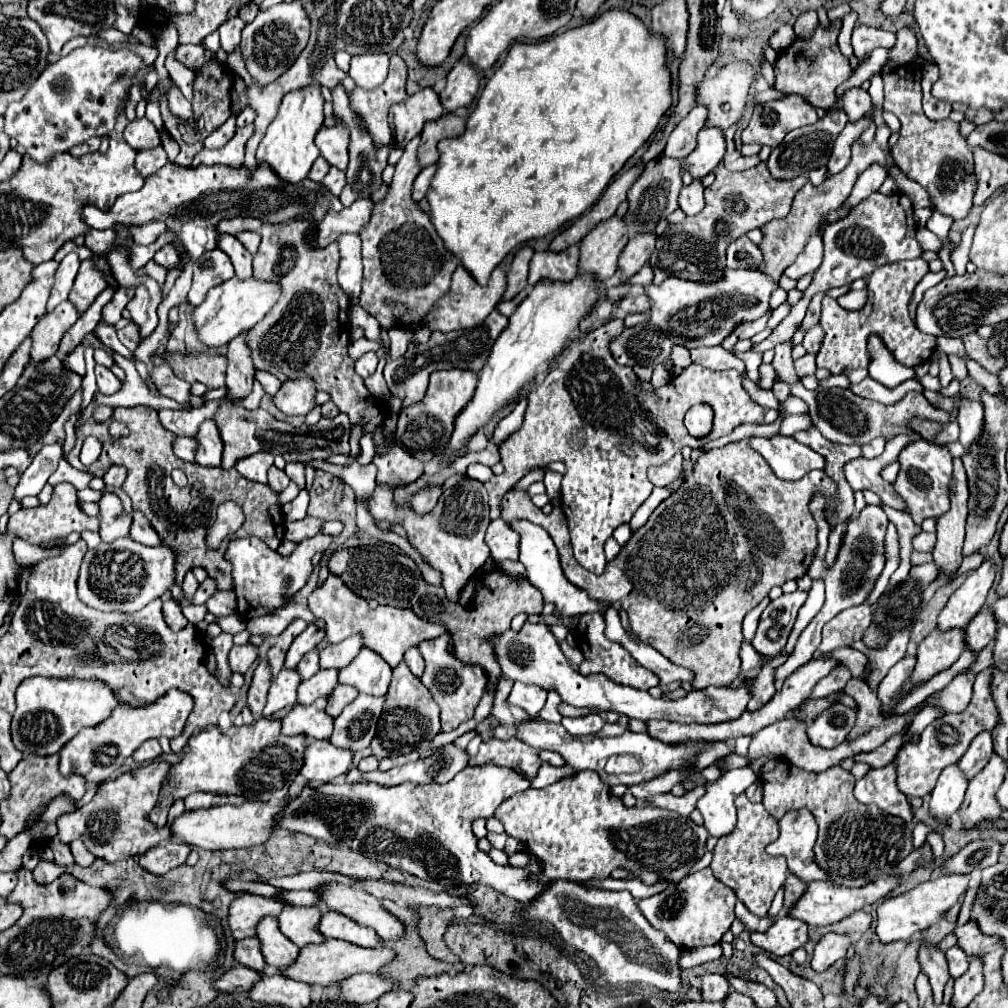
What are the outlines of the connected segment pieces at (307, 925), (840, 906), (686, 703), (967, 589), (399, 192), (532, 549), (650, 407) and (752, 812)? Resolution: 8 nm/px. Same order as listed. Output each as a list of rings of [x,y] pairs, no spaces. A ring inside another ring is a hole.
[[[284,907],[278,915],[280,931],[298,947],[310,943],[322,943],[324,937],[318,933],[318,907]]]
[[[888,875],[884,879],[878,879],[870,885],[864,885],[860,889],[850,889],[850,887],[836,887],[834,883],[824,883],[824,881],[814,881],[806,887],[806,891],[802,893],[802,897],[788,909],[790,917],[796,917],[800,921],[804,921],[808,927],[824,927],[824,925],[832,925],[838,923],[840,919],[848,917],[852,911],[862,909],[864,905],[872,905],[880,899],[884,899],[896,885],[900,883],[900,879],[896,879],[894,875]]]
[[[524,623],[518,633],[512,629],[488,639],[494,647],[496,661],[500,665],[500,671],[504,677],[510,677],[514,681],[522,681],[528,685],[538,685],[546,691],[556,689],[564,703],[574,707],[590,707],[594,711],[614,711],[620,715],[628,715],[632,719],[666,719],[666,721],[678,721],[678,723],[722,723],[732,721],[746,709],[746,701],[750,695],[746,693],[746,685],[734,689],[726,687],[706,687],[704,691],[690,691],[682,699],[654,699],[648,695],[648,691],[638,691],[630,687],[622,687],[608,677],[602,675],[580,675],[572,669],[570,661],[564,657],[564,653],[558,647],[558,641],[548,631],[544,623],[532,625]]]
[[[984,561],[968,579],[952,593],[950,601],[938,615],[938,631],[948,631],[956,627],[966,627],[968,621],[984,607],[986,595],[994,583],[994,565]]]
[[[414,137],[404,147],[404,155],[396,165],[392,183],[388,185],[386,199],[374,203],[368,225],[364,225],[358,233],[362,239],[362,261],[364,261],[360,307],[368,311],[372,317],[376,317],[384,329],[390,329],[396,323],[400,325],[420,323],[422,317],[426,315],[426,309],[434,305],[434,299],[448,293],[450,277],[458,267],[454,257],[450,257],[450,253],[442,249],[442,241],[438,241],[438,233],[434,233],[434,227],[430,225],[426,213],[420,211],[414,201],[410,201],[410,185],[414,183],[414,177],[420,173],[416,159],[418,141],[420,137]],[[386,299],[406,303],[410,309],[406,319],[394,321],[390,309],[386,309],[384,305]]]
[[[516,521],[516,523],[510,523],[510,527],[514,531],[518,531],[518,535],[520,535],[520,561],[526,567],[528,579],[534,587],[538,587],[542,591],[546,603],[554,603],[556,611],[560,611],[562,615],[570,615],[570,617],[582,615],[582,613],[602,612],[607,609],[606,604],[586,597],[586,593],[582,593],[582,589],[578,589],[576,585],[570,585],[570,581],[562,573],[554,541],[550,541],[550,535],[542,527],[528,523],[528,521]]]
[[[612,319],[604,327],[590,331],[564,353],[562,361],[552,367],[542,385],[530,393],[522,427],[500,443],[504,473],[484,483],[490,517],[498,519],[502,513],[502,497],[526,473],[552,461],[566,463],[568,473],[562,481],[562,511],[568,521],[574,557],[594,575],[600,575],[606,567],[604,543],[608,537],[618,525],[628,523],[652,493],[646,469],[664,465],[686,445],[694,449],[728,435],[742,423],[756,423],[752,407],[758,409],[734,369],[710,371],[692,363],[682,375],[670,379],[662,389],[652,391],[650,383],[640,383],[634,379],[636,375],[630,367],[618,365],[610,357],[610,337],[616,337],[622,329],[624,323]],[[696,403],[708,403],[714,409],[714,427],[710,435],[702,439],[690,437],[684,427],[684,415]],[[616,445],[634,449],[634,461],[620,453]]]
[[[744,793],[736,797],[736,809],[738,809],[736,829],[734,833],[730,833],[730,837],[718,839],[712,851],[714,859],[710,863],[710,869],[714,871],[714,877],[718,877],[718,881],[722,881],[736,893],[736,899],[742,901],[748,911],[752,911],[758,917],[764,917],[766,911],[770,909],[776,891],[784,885],[788,875],[786,859],[770,857],[765,850],[766,846],[779,836],[778,819],[766,813],[762,803],[750,803]]]

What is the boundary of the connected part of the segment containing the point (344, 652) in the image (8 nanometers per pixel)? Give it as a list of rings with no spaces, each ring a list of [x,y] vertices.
[[[348,637],[338,645],[328,645],[324,651],[320,651],[320,669],[344,669],[356,657],[360,647],[358,637]]]

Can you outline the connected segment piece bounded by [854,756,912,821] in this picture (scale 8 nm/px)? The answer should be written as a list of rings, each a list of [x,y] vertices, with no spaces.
[[[897,756],[894,761],[882,769],[870,769],[860,781],[856,781],[854,797],[860,803],[874,803],[884,813],[902,817],[904,821],[912,821],[912,807],[904,793],[896,787],[896,766]]]

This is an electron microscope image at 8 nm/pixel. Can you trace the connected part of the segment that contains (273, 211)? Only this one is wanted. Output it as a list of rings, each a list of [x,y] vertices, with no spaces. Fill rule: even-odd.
[[[166,163],[158,173],[146,179],[144,187],[136,193],[128,193],[116,199],[108,211],[100,211],[96,205],[84,205],[82,221],[90,229],[108,229],[116,223],[124,225],[144,225],[148,221],[160,219],[174,231],[186,249],[186,261],[196,261],[206,251],[216,247],[214,225],[230,217],[258,217],[264,223],[282,223],[298,217],[298,213],[310,213],[314,219],[324,217],[328,209],[334,209],[340,201],[322,193],[322,185],[310,179],[298,185],[282,185],[270,169],[256,169],[252,177],[246,177],[246,169],[222,169],[214,165],[210,169],[190,169]]]

